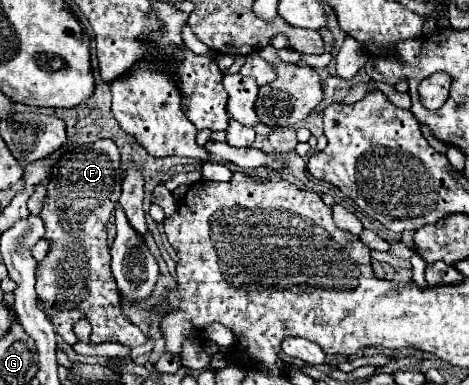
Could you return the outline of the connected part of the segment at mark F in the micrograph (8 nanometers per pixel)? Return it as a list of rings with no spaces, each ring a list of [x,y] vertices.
[[[103,139],[91,145],[75,147],[71,153],[65,153],[57,165],[51,169],[49,185],[47,185],[47,197],[41,211],[41,217],[45,221],[45,239],[53,243],[51,251],[43,261],[37,265],[37,297],[49,311],[49,319],[55,325],[57,333],[63,339],[77,341],[73,325],[79,319],[87,319],[93,327],[90,340],[95,343],[119,343],[129,345],[131,348],[143,345],[147,337],[141,333],[139,327],[135,327],[121,311],[119,305],[119,293],[117,285],[113,281],[111,269],[109,269],[109,247],[107,247],[107,231],[105,225],[121,197],[121,181],[123,181],[123,169],[119,161],[119,149],[111,139]]]

